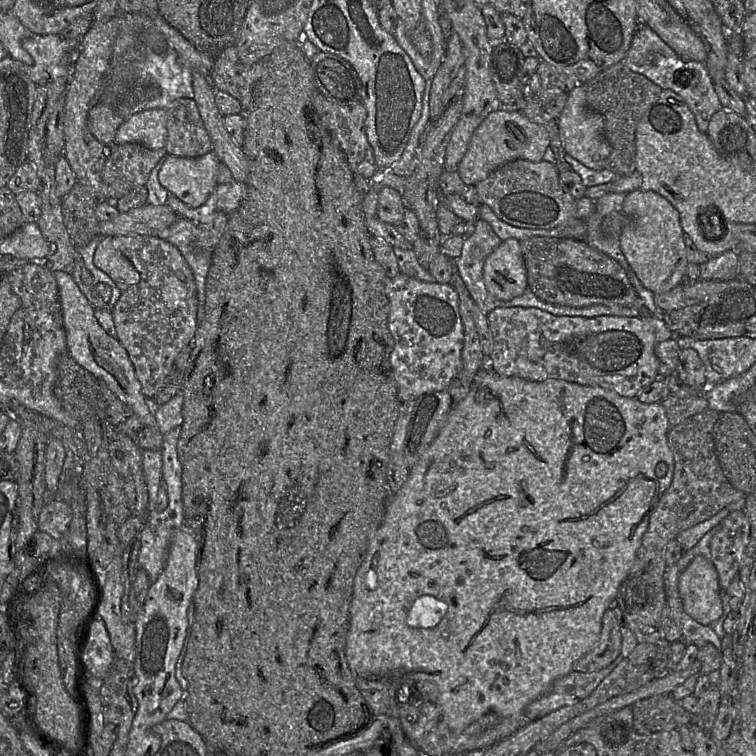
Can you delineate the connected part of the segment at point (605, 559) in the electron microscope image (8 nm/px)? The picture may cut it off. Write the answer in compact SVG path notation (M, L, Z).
M489 365L480 368L467 395L453 407L437 437L418 462L409 468L409 477L406 482L396 494L390 497L382 523L372 536L365 558L356 573L350 603L349 631L345 648L346 660L355 680L395 683L396 690L403 684L411 686L424 701L431 702L442 710L443 720L455 734L462 733L470 724L489 712L496 713L504 718L525 721L526 707L548 693L557 679L573 672L574 663L591 651L600 639L604 612L615 603L618 589L627 578L637 557L642 537L648 528L650 515L672 482L674 456L668 445L668 432L669 424L666 411L660 402L642 403L636 397L624 397L599 386L580 385L565 380L547 379L541 382L534 382L519 377L505 377L496 373Z

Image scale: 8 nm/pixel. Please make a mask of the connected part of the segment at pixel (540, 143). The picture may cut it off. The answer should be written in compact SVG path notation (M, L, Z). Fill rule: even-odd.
M492 111L474 131L468 149L462 158L458 173L466 185L476 186L499 167L516 160L538 163L549 146L547 129L531 122L519 111Z

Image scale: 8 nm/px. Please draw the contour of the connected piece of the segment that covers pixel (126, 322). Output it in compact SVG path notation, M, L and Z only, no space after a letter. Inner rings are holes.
M149 235L113 236L112 243L125 255L140 274L140 281L122 293L111 309L117 339L127 350L139 380L143 395L152 401L163 387L177 356L194 339L198 326L198 296L193 272L180 250L170 242Z

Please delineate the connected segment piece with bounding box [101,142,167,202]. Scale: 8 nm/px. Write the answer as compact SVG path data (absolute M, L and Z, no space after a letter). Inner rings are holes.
M138 143L118 144L102 169L102 198L115 202L137 186L145 185L158 161L167 155L164 148L150 149Z

